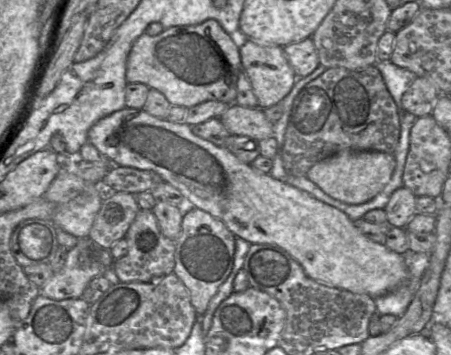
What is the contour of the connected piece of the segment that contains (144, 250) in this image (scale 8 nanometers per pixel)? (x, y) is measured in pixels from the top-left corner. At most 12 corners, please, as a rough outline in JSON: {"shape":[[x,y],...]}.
{"shape":[[151,210],[125,235],[128,252],[112,265],[120,282],[173,273],[176,241]]}

